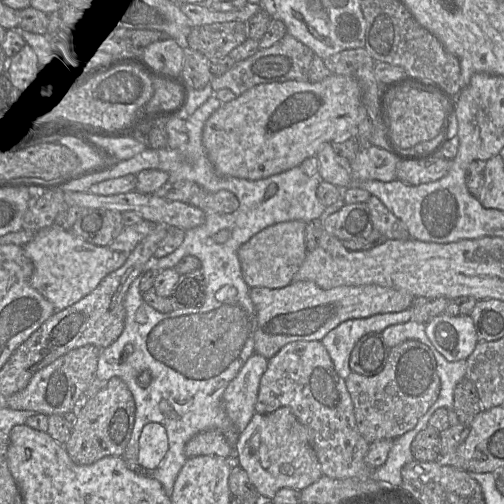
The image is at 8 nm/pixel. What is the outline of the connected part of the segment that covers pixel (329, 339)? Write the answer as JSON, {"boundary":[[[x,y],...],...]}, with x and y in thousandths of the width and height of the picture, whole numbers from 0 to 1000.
{"boundary":[[[810,611],[796,619],[692,633],[651,659],[637,681],[649,692],[673,746],[687,752],[698,738],[692,726],[696,698],[714,671],[734,661],[758,661],[768,649],[806,641],[815,631],[817,621]]]}

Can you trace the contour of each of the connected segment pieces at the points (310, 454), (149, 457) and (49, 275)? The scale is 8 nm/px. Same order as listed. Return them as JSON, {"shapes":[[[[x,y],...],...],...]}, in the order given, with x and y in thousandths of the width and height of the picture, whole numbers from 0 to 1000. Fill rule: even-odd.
{"shapes":[[[[558,808],[534,821],[506,819],[488,849],[474,859],[468,879],[470,921],[492,940],[520,992],[540,992],[560,968],[597,974],[629,956],[639,944],[637,923],[623,897],[607,847],[593,837],[579,813]]],[[[294,839],[280,857],[276,871],[274,913],[292,931],[319,921],[333,895],[329,851],[317,839]]],[[[107,446],[71,460],[67,472],[44,492],[67,530],[62,567],[99,597],[113,617],[145,605],[181,581],[204,552],[242,530],[256,508],[246,500],[222,498],[212,488],[179,484],[143,460]]]]}

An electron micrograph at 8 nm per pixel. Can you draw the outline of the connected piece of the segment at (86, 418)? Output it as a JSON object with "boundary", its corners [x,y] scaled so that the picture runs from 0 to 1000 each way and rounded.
{"boundary":[[[224,748],[153,819],[137,873],[127,887],[155,923],[181,923],[212,905],[244,905],[268,837],[270,804],[250,760]]]}

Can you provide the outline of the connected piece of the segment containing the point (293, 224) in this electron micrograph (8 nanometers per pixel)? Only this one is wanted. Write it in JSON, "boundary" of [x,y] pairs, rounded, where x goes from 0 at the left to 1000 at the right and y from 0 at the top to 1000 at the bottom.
{"boundary":[[[595,437],[550,442],[506,464],[472,494],[480,548],[496,571],[556,573],[581,560],[611,502],[605,488],[607,450],[609,442]]]}

